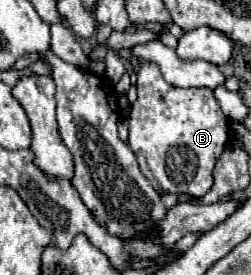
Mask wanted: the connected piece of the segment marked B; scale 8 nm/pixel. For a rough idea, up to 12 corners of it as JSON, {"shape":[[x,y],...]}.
{"shape":[[138,69],[128,145],[160,193],[204,197],[230,143],[214,91]]}

